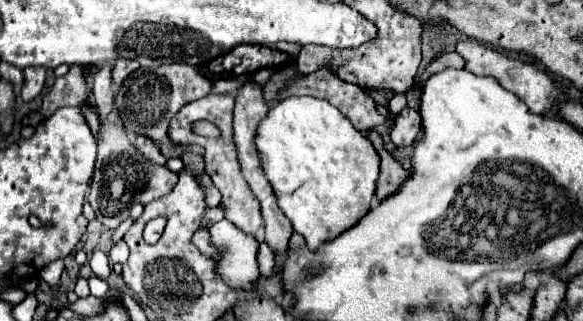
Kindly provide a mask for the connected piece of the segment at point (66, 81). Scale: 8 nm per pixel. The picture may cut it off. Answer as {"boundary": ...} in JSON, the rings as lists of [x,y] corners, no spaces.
{"boundary":[[[70,66],[68,74],[56,78],[52,90],[44,96],[42,102],[42,116],[50,118],[58,108],[64,106],[78,107],[88,101],[92,93],[91,86],[82,78],[80,66]]]}

